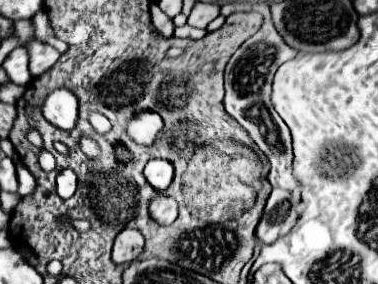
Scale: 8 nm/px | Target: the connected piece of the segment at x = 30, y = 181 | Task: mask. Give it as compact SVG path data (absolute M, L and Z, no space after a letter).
M18 162L16 164L18 166L18 182L20 182L20 188L18 188L18 194L24 198L24 196L30 196L34 190L36 190L36 186L38 186L38 182L36 182L36 178L32 176L32 174L28 174L28 170Z

